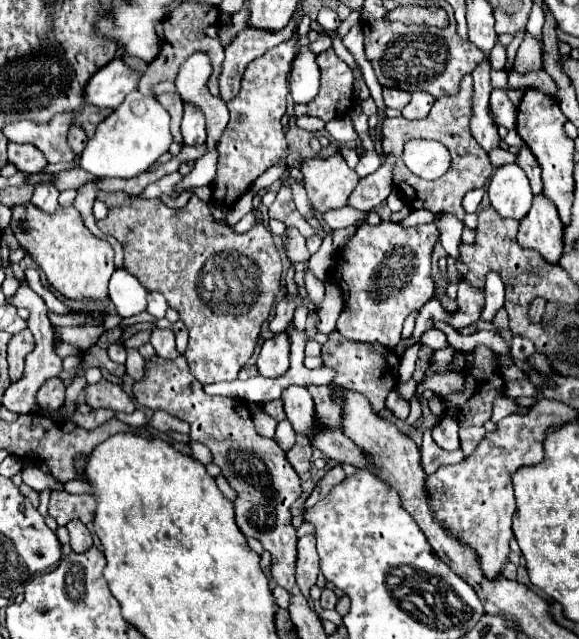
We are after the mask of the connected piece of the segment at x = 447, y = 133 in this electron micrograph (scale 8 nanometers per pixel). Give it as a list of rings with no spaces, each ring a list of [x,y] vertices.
[[[464,75],[464,81],[460,81],[460,91],[456,95],[448,95],[448,97],[444,95],[444,97],[436,99],[428,117],[418,119],[418,121],[404,119],[404,117],[396,117],[396,119],[386,117],[384,119],[384,123],[382,123],[382,149],[384,149],[384,153],[394,153],[400,157],[402,147],[408,139],[434,139],[434,141],[440,141],[452,155],[450,169],[436,181],[426,181],[426,179],[412,175],[402,161],[398,161],[394,165],[394,185],[398,191],[402,191],[406,203],[412,209],[428,209],[434,215],[452,213],[452,215],[456,215],[456,219],[462,221],[466,215],[466,211],[462,207],[464,193],[470,189],[476,189],[476,187],[484,187],[486,179],[492,175],[494,169],[488,161],[488,155],[476,143],[476,139],[472,139],[472,135],[470,135],[470,127],[468,127],[470,107],[472,107],[472,75]]]

